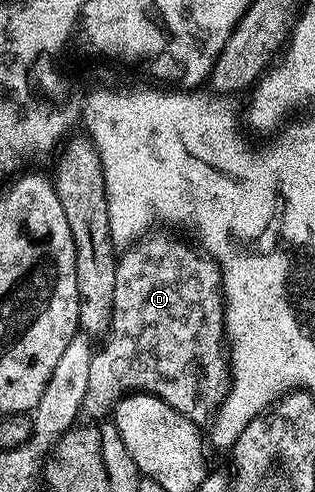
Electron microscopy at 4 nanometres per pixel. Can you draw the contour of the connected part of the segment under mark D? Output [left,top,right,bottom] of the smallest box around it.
[81,230,231,428]

